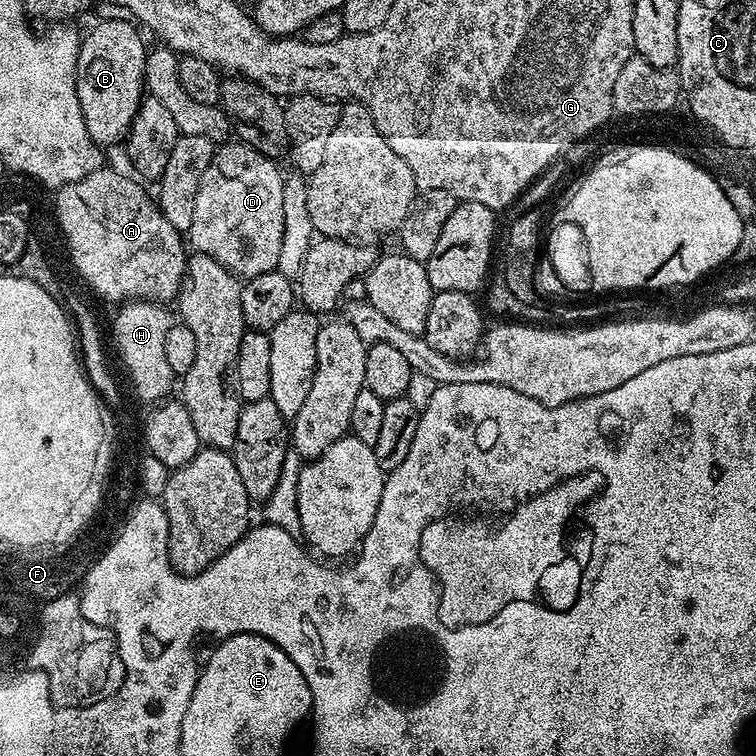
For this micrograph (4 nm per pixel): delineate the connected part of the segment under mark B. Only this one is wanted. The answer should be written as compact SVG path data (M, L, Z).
M131 19L100 20L89 30L80 42L80 53L76 63L76 93L78 106L82 106L82 118L93 144L116 144L127 137L134 114L141 100L146 95L144 87L144 71L148 52L144 48L144 40L140 37L141 29Z

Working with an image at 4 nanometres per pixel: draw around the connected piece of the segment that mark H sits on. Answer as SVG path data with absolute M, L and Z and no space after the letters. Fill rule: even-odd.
M132 299L121 303L112 320L112 340L120 355L120 364L132 383L132 392L140 400L160 402L169 395L174 383L170 365L166 362L166 330L174 323L163 303L150 299Z

